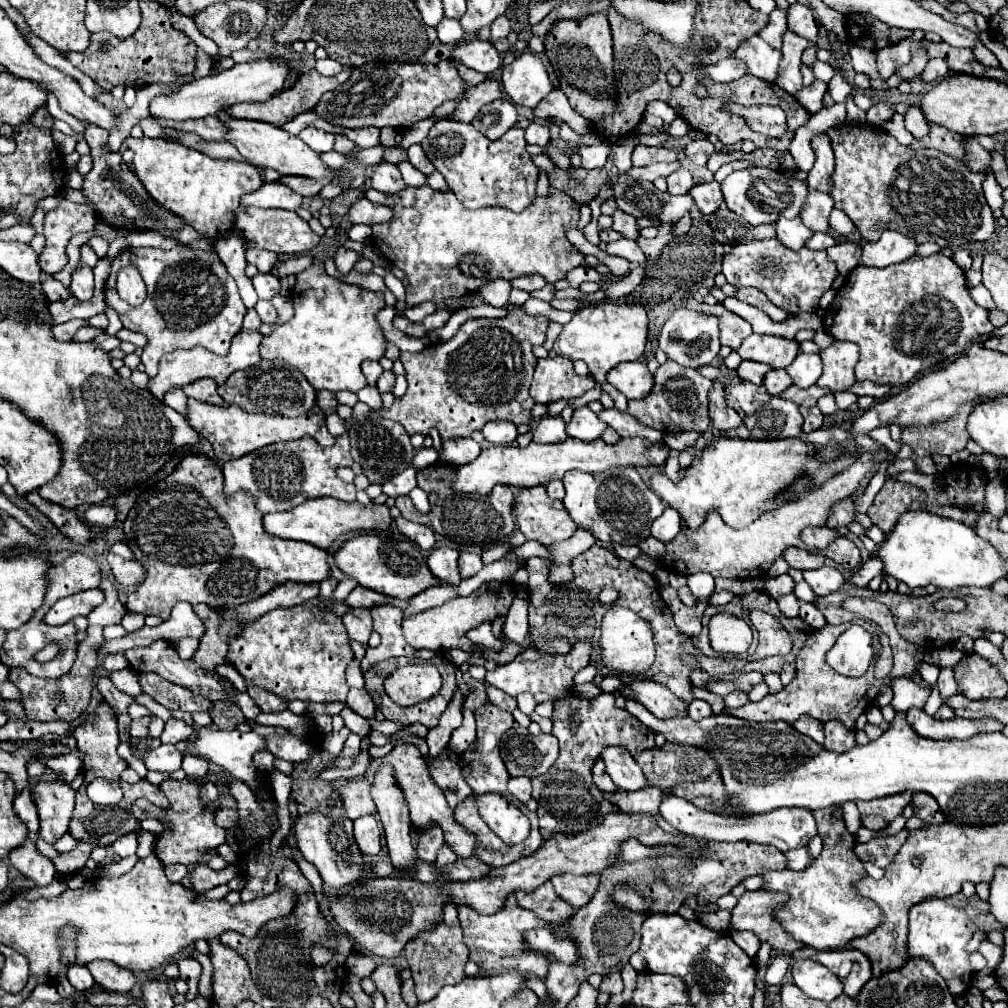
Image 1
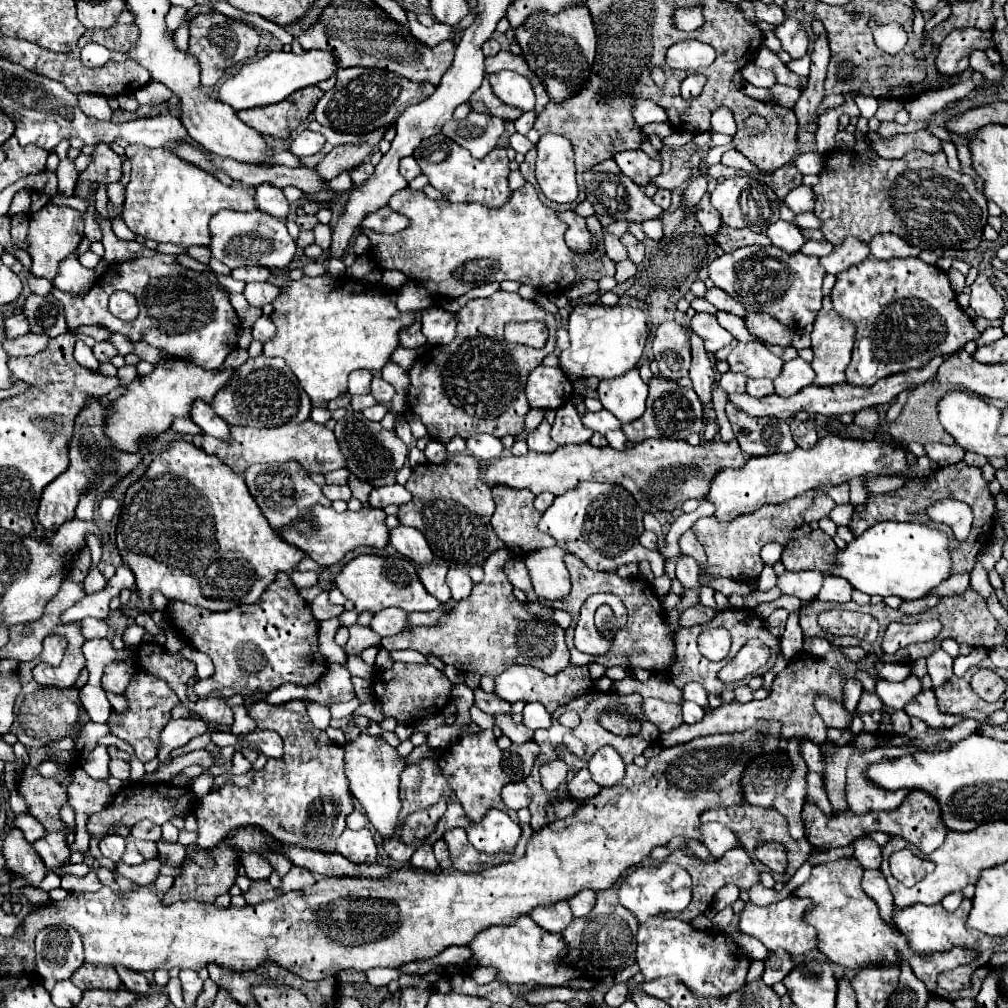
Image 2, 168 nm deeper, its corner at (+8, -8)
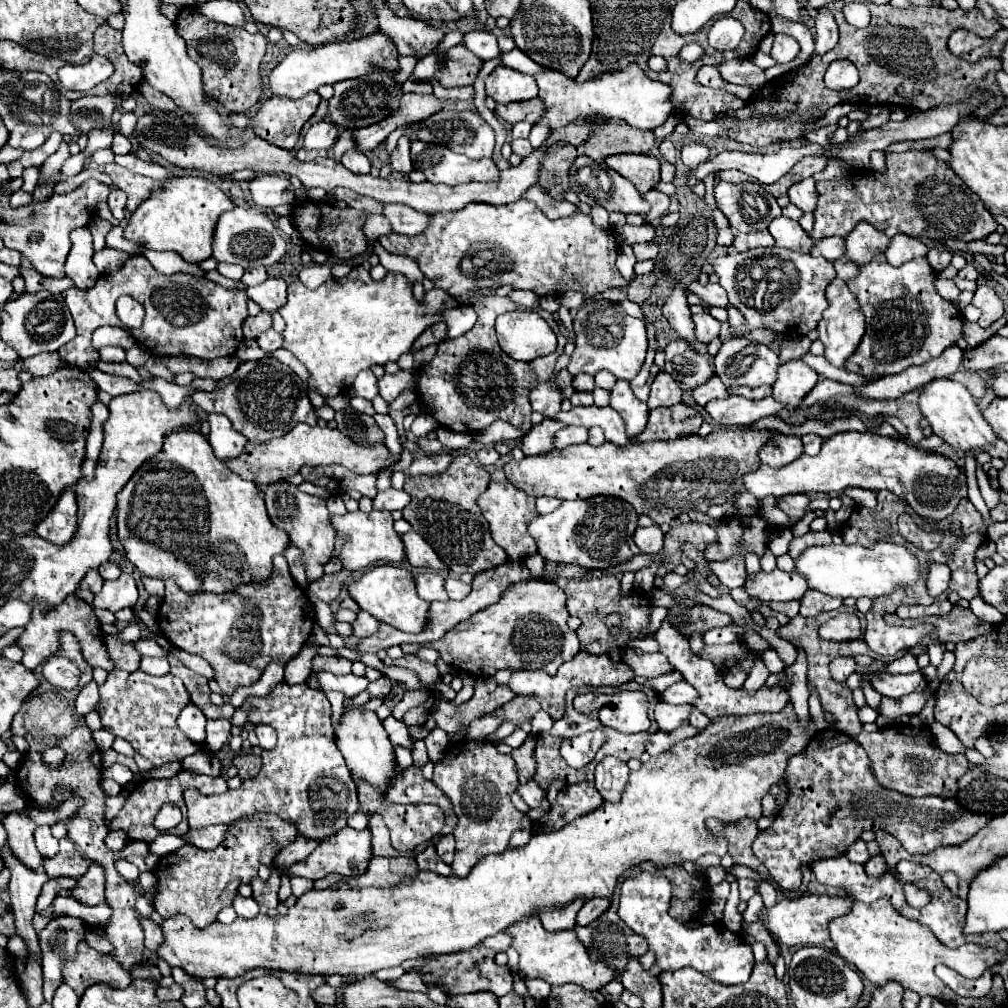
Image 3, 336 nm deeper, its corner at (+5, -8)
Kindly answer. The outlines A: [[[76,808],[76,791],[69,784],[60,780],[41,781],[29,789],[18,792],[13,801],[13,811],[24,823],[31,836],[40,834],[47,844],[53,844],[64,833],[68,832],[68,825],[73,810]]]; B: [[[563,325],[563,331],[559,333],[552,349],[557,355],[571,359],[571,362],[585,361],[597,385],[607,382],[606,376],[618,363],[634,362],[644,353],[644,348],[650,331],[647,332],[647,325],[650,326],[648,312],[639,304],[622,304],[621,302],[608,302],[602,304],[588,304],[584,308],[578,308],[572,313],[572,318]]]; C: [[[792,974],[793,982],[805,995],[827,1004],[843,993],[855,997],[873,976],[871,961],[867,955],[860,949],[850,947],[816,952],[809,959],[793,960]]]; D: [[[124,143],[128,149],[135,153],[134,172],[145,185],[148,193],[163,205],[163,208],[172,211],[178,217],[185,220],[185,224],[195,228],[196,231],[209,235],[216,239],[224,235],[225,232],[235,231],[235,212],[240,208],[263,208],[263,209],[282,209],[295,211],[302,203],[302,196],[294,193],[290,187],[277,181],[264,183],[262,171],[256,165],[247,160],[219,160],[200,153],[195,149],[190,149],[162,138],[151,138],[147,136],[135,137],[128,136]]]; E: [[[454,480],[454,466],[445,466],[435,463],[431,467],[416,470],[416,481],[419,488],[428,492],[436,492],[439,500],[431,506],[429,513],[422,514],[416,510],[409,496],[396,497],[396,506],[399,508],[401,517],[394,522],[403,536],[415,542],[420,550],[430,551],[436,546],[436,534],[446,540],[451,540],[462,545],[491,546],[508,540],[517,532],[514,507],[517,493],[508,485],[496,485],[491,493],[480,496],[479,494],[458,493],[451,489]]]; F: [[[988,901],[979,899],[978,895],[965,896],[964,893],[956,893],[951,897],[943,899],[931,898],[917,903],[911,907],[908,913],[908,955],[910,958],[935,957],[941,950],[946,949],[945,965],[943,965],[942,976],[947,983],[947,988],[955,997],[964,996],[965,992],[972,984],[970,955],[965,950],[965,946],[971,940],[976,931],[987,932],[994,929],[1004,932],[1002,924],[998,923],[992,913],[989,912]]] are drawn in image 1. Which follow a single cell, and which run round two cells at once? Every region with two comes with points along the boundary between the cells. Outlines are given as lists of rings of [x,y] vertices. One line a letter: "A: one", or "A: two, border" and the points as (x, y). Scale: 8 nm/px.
A: two, border (29, 789), (30, 797), (38, 814), (38, 833)
B: one
C: two, border (811, 958), (824, 964), (834, 974), (842, 984), (843, 992)
D: two, border (263, 184), (253, 191), (244, 194), (239, 200), (240, 207)
E: two, border (401, 516), (413, 522), (426, 524), (436, 533)
F: one

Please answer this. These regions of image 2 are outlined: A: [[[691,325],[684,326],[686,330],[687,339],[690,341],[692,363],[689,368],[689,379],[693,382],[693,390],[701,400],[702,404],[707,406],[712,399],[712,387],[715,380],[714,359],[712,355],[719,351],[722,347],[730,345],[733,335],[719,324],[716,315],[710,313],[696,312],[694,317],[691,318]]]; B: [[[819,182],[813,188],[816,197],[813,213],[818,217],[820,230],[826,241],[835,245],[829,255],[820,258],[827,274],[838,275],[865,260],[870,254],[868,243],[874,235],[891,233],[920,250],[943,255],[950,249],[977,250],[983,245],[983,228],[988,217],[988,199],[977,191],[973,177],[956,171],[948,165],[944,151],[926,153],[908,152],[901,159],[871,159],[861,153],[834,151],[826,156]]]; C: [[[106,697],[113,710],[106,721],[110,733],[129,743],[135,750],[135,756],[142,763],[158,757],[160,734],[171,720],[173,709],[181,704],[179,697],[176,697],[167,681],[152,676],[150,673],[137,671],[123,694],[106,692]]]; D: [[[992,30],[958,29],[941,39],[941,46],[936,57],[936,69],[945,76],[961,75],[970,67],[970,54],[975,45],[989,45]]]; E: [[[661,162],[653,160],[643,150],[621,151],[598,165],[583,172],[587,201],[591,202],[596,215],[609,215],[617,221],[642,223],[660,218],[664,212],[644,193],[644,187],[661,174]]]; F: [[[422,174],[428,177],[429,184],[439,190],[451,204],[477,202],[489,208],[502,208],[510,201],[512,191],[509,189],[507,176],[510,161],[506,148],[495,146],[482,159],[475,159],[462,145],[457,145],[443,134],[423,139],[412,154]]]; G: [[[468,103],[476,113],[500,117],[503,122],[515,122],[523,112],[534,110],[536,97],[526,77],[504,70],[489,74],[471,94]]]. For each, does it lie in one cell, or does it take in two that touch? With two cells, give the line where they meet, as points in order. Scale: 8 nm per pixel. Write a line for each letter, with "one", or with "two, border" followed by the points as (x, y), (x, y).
A: two, border (689, 326), (703, 341), (704, 348), (711, 355)
B: two, border (867, 244), (850, 235), (835, 246)
C: two, border (122, 694), (126, 700), (126, 710), (123, 712), (113, 711)
D: one
E: two, border (612, 157), (618, 168), (628, 178), (643, 187)
F: one
G: two, border (488, 79), (490, 89), (500, 100), (524, 111)

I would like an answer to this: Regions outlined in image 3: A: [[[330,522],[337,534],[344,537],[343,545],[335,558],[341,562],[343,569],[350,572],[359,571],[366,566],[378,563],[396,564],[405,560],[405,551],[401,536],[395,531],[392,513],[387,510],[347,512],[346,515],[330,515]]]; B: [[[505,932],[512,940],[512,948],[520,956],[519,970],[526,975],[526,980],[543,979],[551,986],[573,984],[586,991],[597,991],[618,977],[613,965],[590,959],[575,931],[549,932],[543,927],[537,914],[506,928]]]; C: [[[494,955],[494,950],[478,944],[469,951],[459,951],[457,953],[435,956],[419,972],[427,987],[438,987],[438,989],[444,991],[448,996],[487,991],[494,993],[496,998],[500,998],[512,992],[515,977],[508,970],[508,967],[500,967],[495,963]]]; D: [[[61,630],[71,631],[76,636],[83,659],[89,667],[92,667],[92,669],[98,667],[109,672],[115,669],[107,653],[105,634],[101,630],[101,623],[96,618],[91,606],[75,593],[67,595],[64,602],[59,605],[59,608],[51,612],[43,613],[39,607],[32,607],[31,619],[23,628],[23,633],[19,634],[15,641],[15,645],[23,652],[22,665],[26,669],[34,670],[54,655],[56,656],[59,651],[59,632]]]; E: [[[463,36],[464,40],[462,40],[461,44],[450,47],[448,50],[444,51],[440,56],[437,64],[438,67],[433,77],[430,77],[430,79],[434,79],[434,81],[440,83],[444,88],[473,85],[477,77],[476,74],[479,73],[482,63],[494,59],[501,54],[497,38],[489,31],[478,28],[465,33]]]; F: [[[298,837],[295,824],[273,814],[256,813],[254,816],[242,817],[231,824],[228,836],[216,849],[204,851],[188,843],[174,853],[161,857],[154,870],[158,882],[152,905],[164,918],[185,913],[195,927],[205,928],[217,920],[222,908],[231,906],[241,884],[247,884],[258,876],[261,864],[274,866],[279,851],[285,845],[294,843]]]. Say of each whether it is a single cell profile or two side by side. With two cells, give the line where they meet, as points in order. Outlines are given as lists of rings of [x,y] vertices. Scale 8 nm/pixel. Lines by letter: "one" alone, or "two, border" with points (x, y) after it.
A: one
B: one
C: one
D: one
E: two, border (461, 44), (463, 43), (482, 62)
F: one

